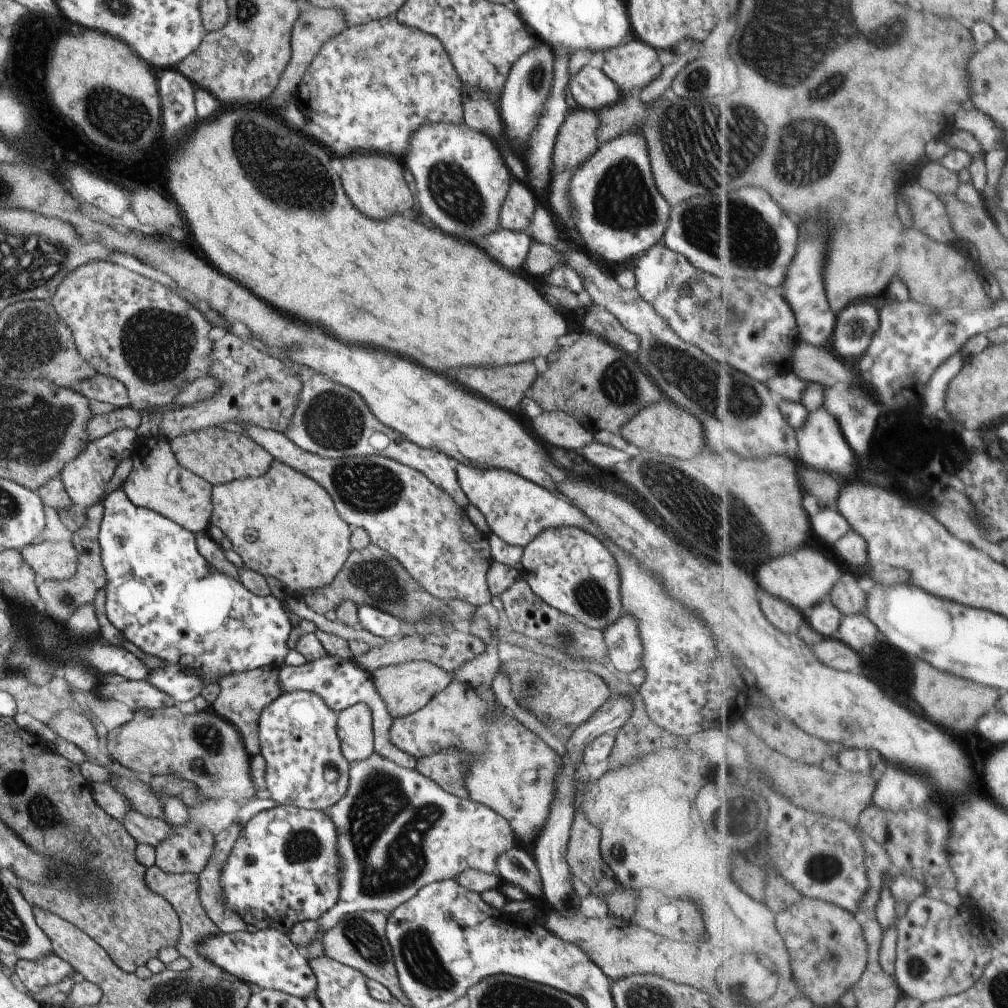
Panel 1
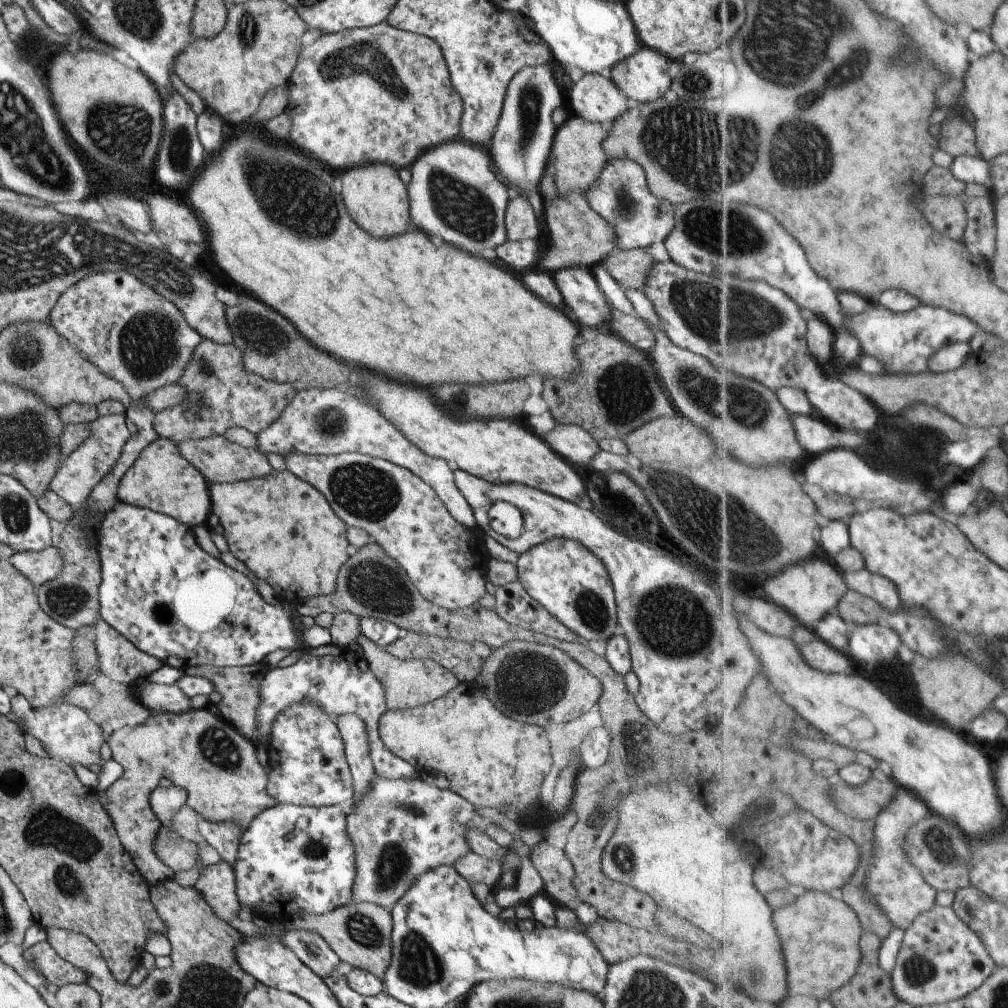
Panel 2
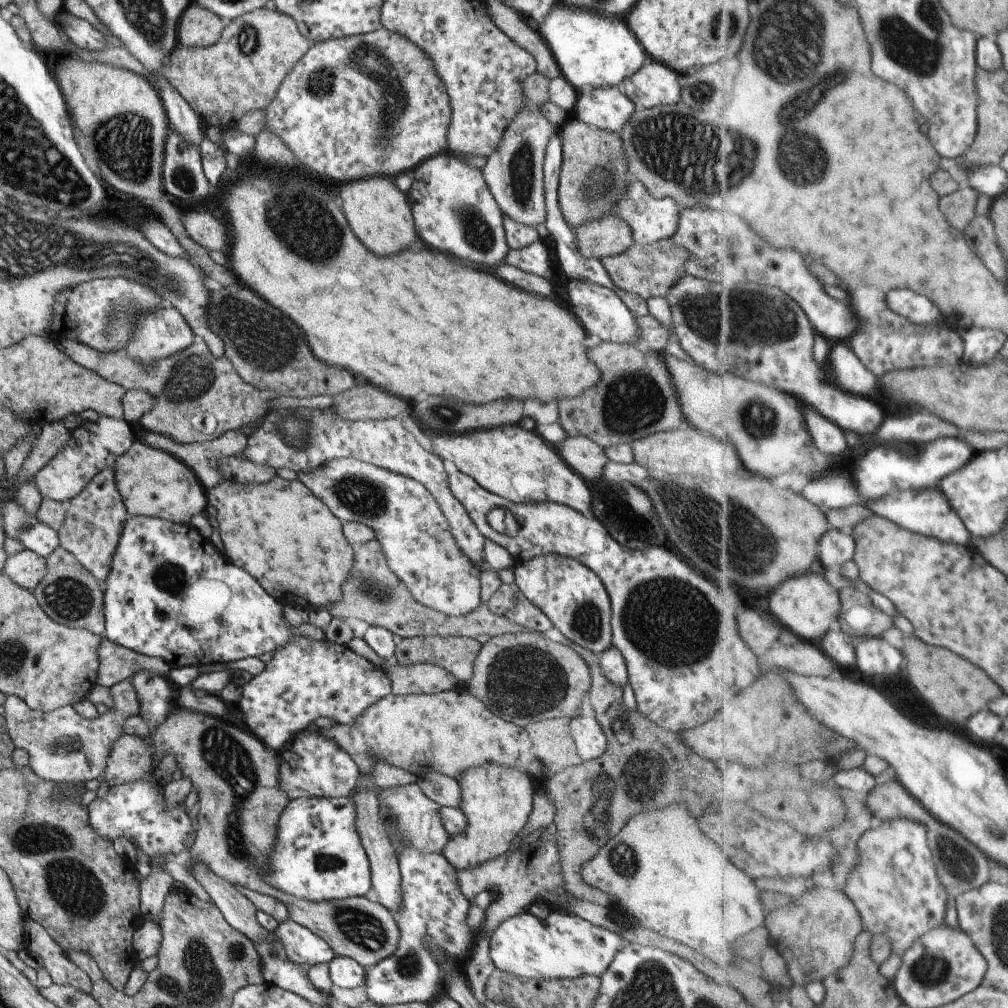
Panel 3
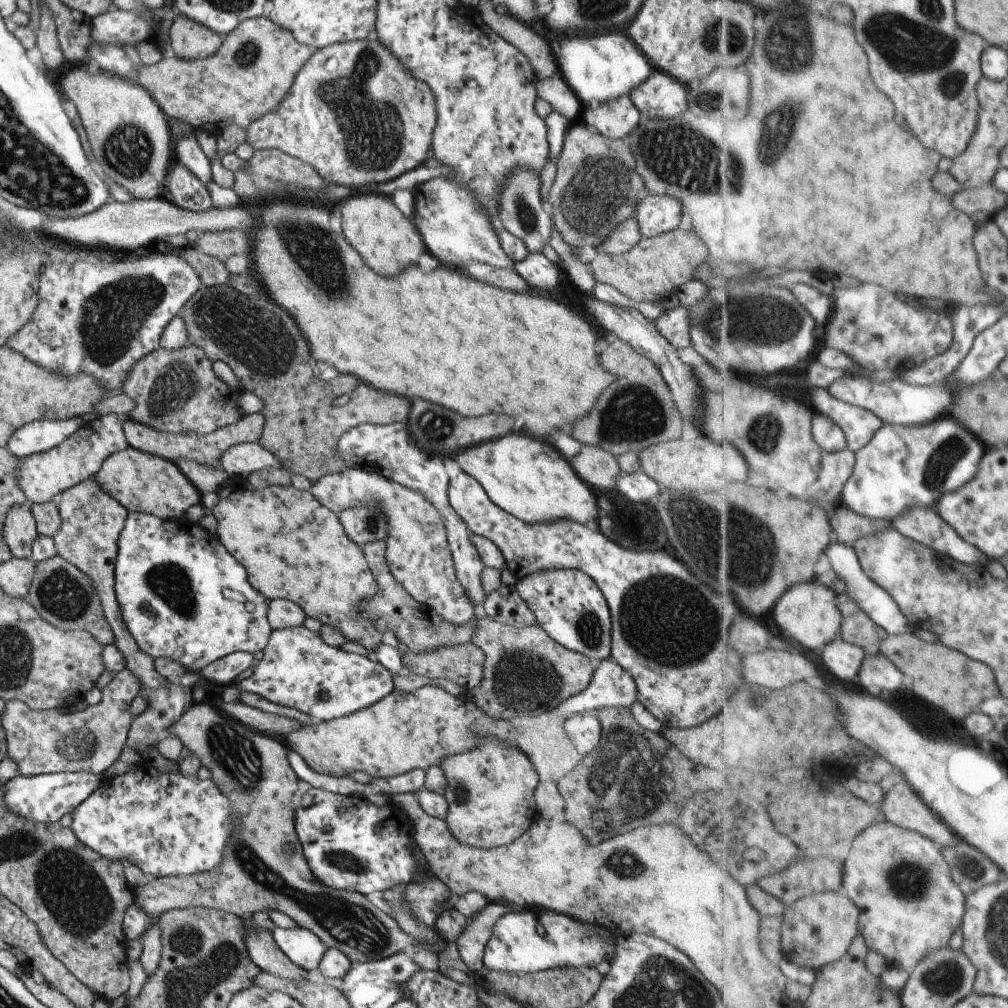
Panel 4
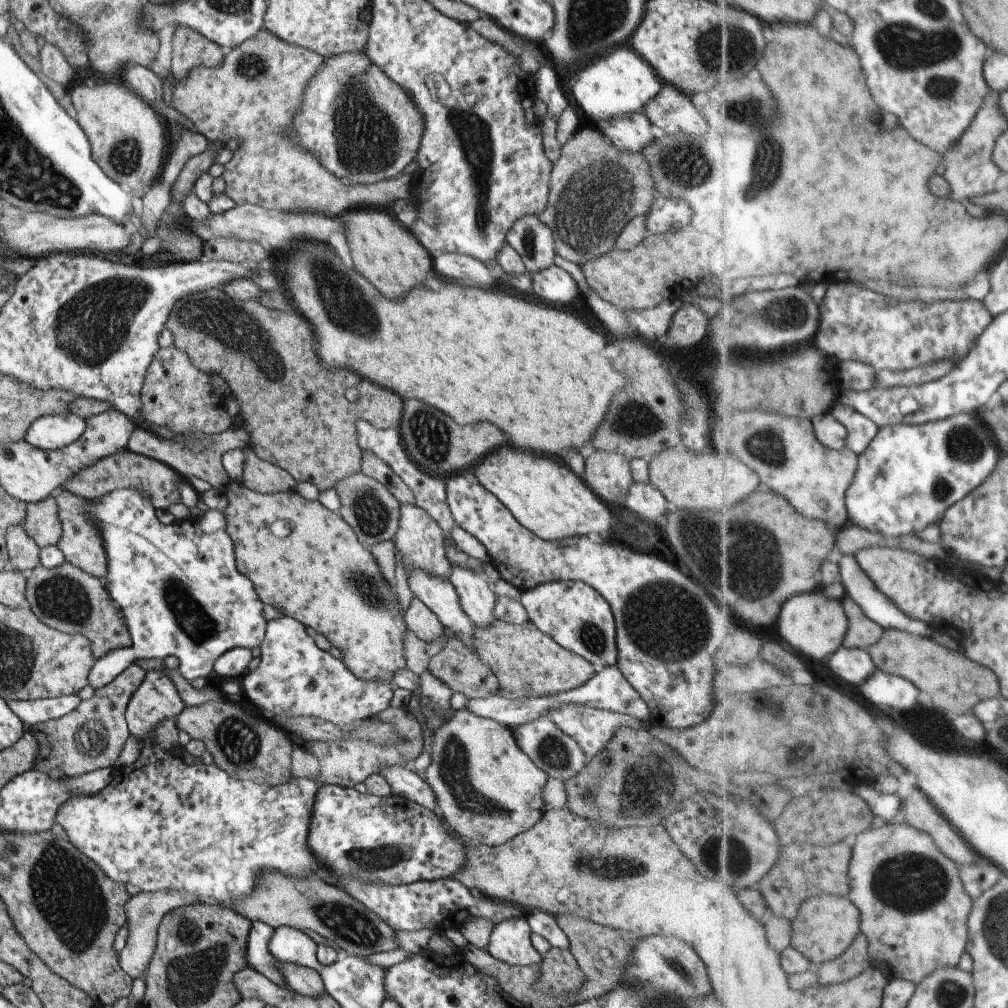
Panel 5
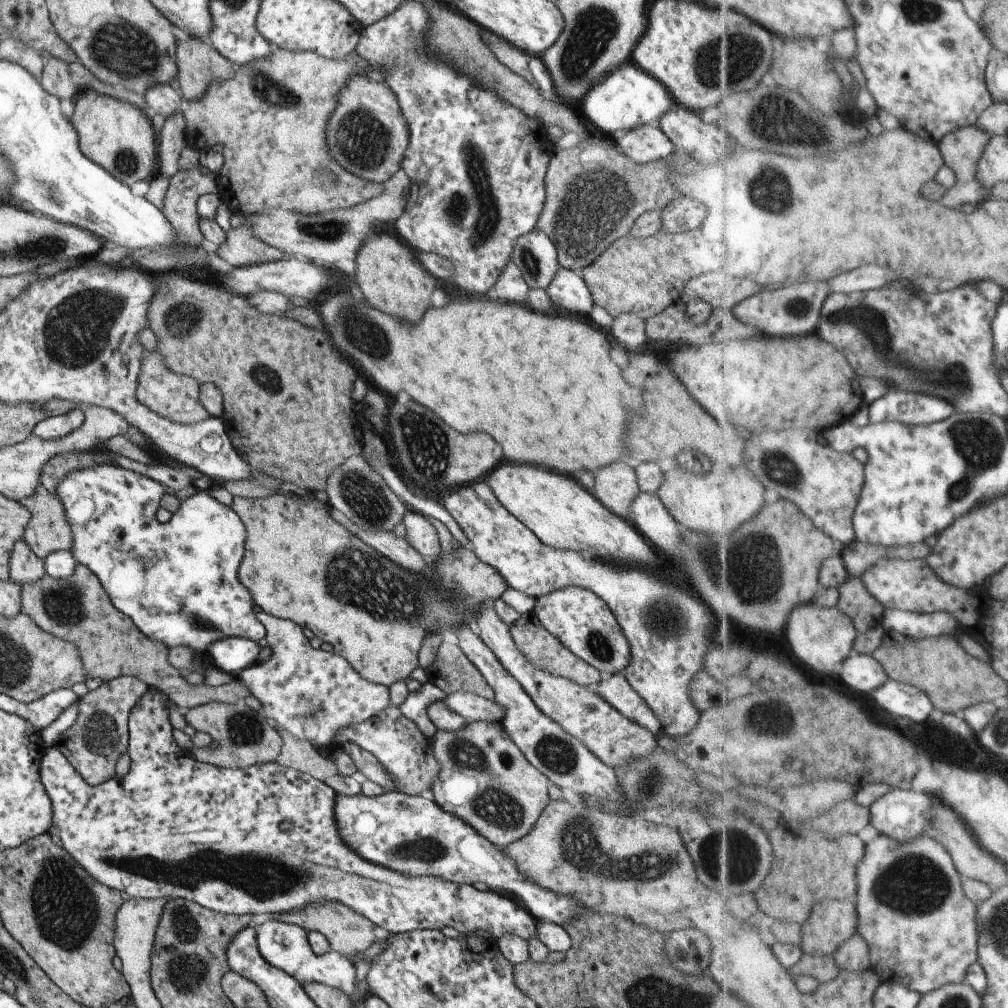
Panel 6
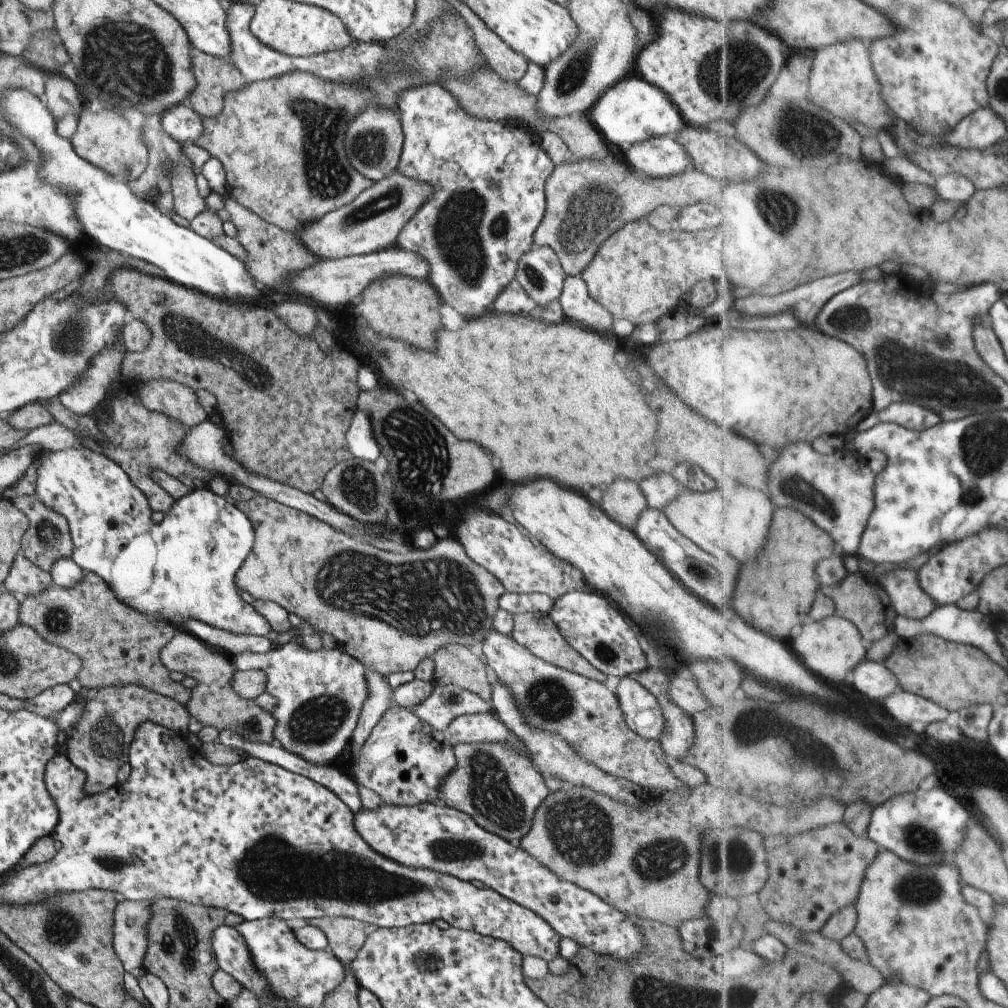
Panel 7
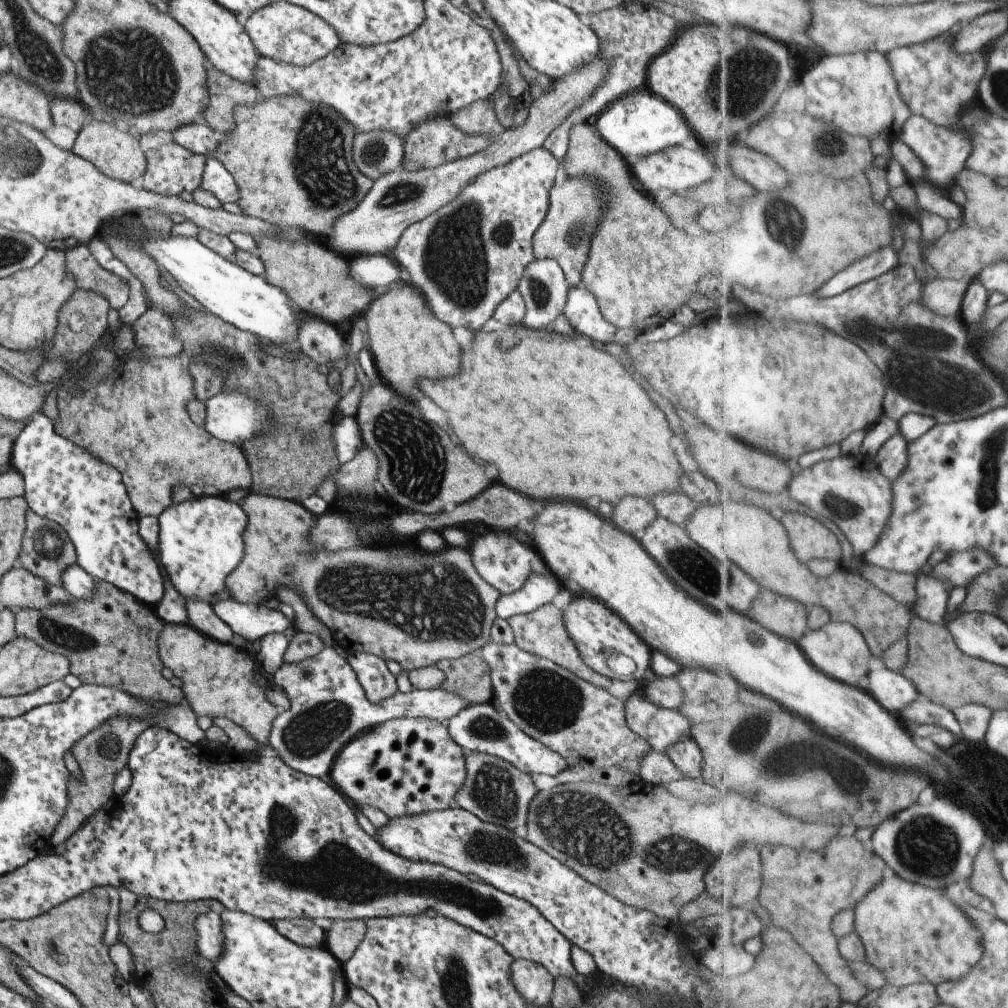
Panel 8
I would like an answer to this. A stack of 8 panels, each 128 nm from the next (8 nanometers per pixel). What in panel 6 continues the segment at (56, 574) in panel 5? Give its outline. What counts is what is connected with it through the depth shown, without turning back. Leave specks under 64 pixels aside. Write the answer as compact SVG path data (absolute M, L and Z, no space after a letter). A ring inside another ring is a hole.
M75 562L73 574L61 580L45 573L31 584L20 585L20 594L20 612L29 616L43 632L75 644L85 670L84 678L99 678L105 682L121 675L139 677L152 688L165 692L171 703L182 711L211 701L242 702L249 695L247 686L237 677L216 687L188 684L182 672L167 662L169 649L145 638L131 620L109 602L99 579L87 566Z

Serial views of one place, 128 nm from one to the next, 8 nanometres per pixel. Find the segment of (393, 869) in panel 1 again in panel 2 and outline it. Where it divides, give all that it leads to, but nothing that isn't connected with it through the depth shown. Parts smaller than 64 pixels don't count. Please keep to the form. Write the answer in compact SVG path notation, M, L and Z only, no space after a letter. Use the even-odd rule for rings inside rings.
M418 774L413 778L374 778L369 792L359 800L357 808L344 812L345 830L355 852L351 902L373 903L389 913L395 902L405 894L413 878L435 866L453 866L457 858L471 852L465 842L469 828L477 828L505 848L515 838L529 847L543 839L539 829L529 826L521 827L514 834L506 832L477 815L475 809L448 788L440 789L423 782ZM299 928L284 932L283 936L279 936L279 942L281 942L281 946L289 948L319 978L325 978L339 964L335 953L325 944L325 940L313 930L306 931Z

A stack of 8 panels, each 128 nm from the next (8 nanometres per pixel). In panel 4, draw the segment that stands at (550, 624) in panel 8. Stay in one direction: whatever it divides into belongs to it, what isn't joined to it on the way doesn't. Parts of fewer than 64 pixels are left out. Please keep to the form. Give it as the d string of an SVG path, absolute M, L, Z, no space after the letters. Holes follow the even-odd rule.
M485 616L475 622L470 641L483 651L484 658L481 680L471 690L471 698L489 718L509 721L515 716L530 718L550 712L559 702L583 690L592 677L584 654L557 644L537 624L515 628Z

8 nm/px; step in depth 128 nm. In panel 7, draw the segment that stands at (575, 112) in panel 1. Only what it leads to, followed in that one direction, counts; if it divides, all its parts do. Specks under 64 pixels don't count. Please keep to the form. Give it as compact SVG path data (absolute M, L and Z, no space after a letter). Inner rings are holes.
M606 157L604 160L587 158L587 160L577 160L577 162L565 158L563 162L553 166L549 178L544 182L544 213L533 233L532 242L539 246L549 246L557 254L560 267L566 276L577 276L595 256L595 252L599 250L603 241L607 240L611 234L615 234L625 222L643 218L655 206L663 202L679 206L683 200L681 176L675 178L675 187L673 184L669 187L669 184L671 184L669 178L649 179L630 168L627 162L619 162L615 157Z

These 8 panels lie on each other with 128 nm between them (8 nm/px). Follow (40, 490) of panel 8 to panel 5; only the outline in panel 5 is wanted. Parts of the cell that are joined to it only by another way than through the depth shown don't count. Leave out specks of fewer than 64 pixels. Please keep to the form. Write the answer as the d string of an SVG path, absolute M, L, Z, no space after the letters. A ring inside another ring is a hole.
M123 488L93 499L91 508L87 508L87 518L99 532L105 550L107 572L104 588L112 602L121 608L131 639L129 647L109 650L94 660L87 675L87 684L91 688L105 686L137 660L163 659L167 656L177 658L176 671L189 683L195 678L206 678L212 664L223 652L231 648L251 650L261 644L267 624L261 612L264 604L253 592L251 582L235 568L233 542L225 532L227 522L221 511L207 509L199 518L189 517L163 525L154 515L149 494Z

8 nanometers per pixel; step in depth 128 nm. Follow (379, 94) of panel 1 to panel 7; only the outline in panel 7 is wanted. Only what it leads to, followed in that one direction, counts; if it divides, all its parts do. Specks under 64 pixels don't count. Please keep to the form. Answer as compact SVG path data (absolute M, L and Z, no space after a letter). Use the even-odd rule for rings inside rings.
M368 104L351 118L351 122L345 128L343 136L343 148L347 162L365 178L373 182L389 176L396 170L403 142L403 132L397 112L389 108L379 108Z

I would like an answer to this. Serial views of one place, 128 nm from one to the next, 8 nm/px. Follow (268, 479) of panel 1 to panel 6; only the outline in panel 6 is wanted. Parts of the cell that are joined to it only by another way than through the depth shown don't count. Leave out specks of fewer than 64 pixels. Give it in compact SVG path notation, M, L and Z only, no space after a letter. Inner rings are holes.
M275 493L265 498L233 496L230 507L241 518L241 524L247 526L247 542L237 578L251 594L253 603L267 614L309 628L315 637L331 644L332 651L345 658L363 680L373 684L388 686L405 679L418 666L418 650L425 632L433 634L444 624L450 629L465 624L474 627L477 608L483 602L499 599L507 587L495 568L461 547L453 552L441 551L437 562L429 562L429 576L407 572L387 558L383 560L381 554L341 528L337 518L329 514L330 506L321 501L297 502L295 498ZM347 548L349 566L347 562L335 562L339 556L347 554Z

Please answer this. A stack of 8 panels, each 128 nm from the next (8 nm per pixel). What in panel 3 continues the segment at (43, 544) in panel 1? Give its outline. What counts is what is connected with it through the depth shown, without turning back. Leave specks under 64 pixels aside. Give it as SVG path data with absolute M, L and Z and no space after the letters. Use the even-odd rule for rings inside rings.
M23 549L15 554L8 555L1 572L11 578L17 586L31 591L45 574L47 564L45 558L39 558L35 552Z

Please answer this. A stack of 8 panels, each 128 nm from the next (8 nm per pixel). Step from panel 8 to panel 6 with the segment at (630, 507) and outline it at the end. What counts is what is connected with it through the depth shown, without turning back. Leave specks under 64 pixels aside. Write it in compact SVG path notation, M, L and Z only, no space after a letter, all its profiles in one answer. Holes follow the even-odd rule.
M615 462L607 468L595 472L593 496L607 510L629 521L631 512L629 504L634 502L638 489L634 469L623 462Z

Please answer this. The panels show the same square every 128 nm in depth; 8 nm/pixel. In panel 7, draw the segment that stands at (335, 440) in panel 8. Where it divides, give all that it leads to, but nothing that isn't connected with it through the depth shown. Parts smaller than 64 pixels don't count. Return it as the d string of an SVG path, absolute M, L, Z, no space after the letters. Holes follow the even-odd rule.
M358 409L353 414L348 430L344 435L346 450L351 458L365 460L374 463L380 455L379 448L371 435L369 420Z

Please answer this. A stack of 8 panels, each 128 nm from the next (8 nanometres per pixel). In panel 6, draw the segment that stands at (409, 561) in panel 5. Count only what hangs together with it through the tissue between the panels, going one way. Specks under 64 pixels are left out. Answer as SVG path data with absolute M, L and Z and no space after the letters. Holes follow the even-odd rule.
M406 511L402 518L405 542L414 548L427 562L437 562L441 550L435 528L421 514Z

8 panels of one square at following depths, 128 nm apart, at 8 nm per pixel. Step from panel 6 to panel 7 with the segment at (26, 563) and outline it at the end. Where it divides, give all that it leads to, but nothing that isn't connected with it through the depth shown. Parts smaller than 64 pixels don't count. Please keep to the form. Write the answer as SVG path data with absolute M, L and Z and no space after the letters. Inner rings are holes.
M20 552L13 559L1 588L15 596L20 603L25 596L35 596L52 583L48 572L29 562Z

